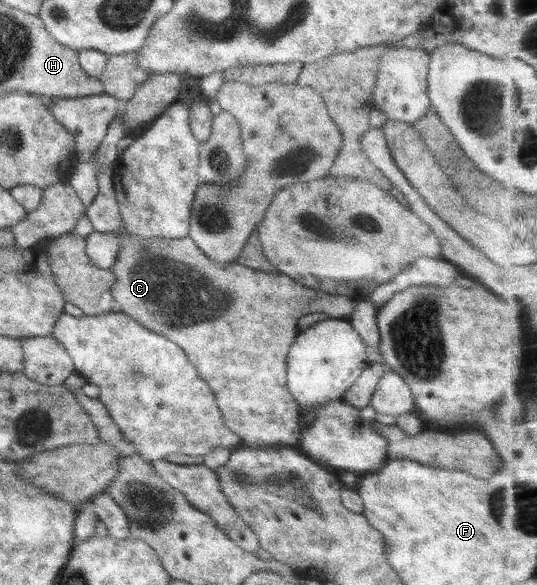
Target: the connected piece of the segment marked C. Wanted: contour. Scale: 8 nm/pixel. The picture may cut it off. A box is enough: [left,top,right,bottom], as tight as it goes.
[31,93,356,448]

